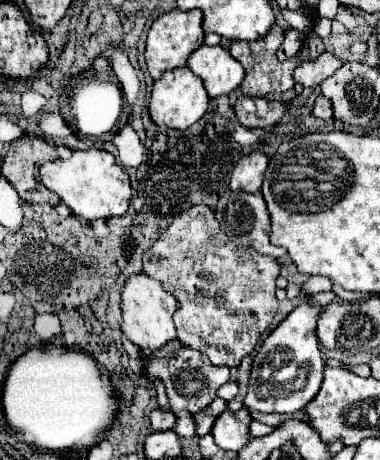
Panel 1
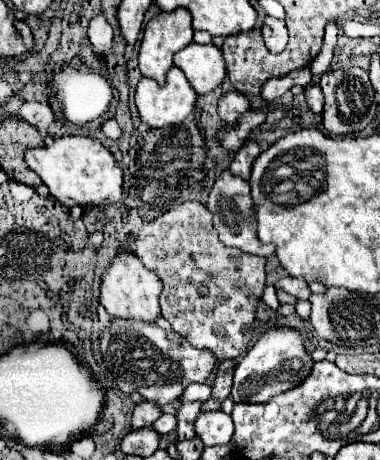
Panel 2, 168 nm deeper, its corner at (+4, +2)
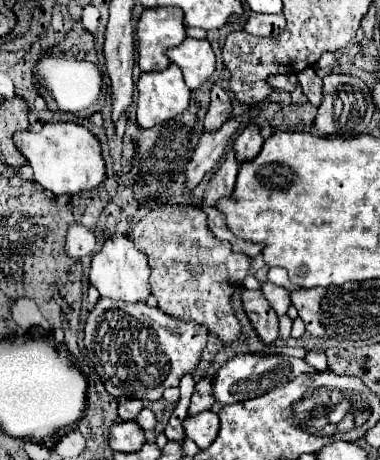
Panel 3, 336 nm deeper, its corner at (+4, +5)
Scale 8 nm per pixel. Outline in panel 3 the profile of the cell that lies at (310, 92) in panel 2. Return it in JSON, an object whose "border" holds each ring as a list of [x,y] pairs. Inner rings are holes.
{"border":[[[313,67],[309,69],[303,69],[301,73],[297,73],[297,79],[299,79],[299,85],[303,89],[303,95],[315,105],[319,107],[321,105],[321,99],[323,99],[323,83],[321,83],[321,77],[315,73]]]}

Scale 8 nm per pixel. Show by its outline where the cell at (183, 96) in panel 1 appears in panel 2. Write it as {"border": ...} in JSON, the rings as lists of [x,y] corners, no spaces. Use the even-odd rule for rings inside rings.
{"border":[[[177,66],[167,72],[165,84],[157,84],[151,78],[141,78],[135,90],[139,116],[151,128],[161,128],[185,120],[195,108],[195,100],[197,94]]]}

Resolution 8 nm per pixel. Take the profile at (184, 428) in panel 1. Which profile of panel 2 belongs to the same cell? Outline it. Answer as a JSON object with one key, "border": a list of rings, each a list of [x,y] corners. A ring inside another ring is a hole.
{"border":[[[161,414],[155,422],[153,422],[153,430],[159,432],[159,434],[169,434],[173,432],[177,426],[177,418],[175,416],[169,416],[169,414]]]}

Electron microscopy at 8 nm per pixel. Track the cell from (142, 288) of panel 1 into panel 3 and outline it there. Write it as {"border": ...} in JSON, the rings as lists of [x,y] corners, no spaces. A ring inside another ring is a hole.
{"border":[[[113,235],[111,239],[105,241],[101,251],[93,255],[89,281],[99,291],[101,297],[113,297],[115,301],[137,303],[137,301],[147,301],[147,297],[151,295],[147,257],[145,253],[135,249],[129,237],[123,237],[123,235]]]}

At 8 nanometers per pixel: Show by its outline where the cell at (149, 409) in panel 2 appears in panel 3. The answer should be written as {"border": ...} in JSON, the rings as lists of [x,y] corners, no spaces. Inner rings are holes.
{"border":[[[141,399],[123,401],[119,405],[119,417],[121,417],[121,421],[133,421],[137,417],[137,411],[141,411],[143,407],[145,407],[145,401],[141,401]]]}

